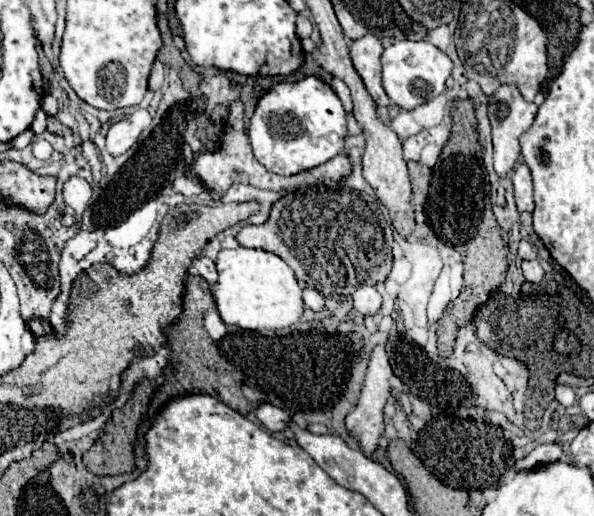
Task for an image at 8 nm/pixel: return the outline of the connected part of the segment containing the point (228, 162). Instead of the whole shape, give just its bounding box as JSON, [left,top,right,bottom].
[193,100,293,196]

